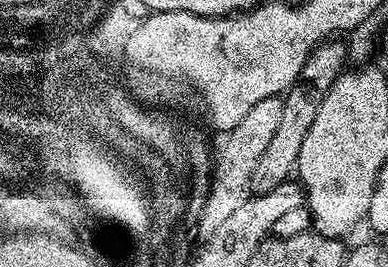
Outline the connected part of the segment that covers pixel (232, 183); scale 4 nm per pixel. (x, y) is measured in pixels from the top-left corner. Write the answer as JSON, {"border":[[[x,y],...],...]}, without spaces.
{"border":[[[282,96],[263,99],[262,104],[251,107],[250,115],[235,130],[234,136],[228,140],[227,147],[223,151],[222,157],[219,158],[215,191],[212,194],[212,202],[209,203],[212,216],[198,216],[197,219],[200,234],[206,235],[210,233],[216,221],[220,221],[225,215],[230,215],[236,207],[241,207],[241,203],[247,200],[249,196],[246,188],[247,177],[250,177],[251,169],[254,168],[259,153],[264,154],[265,147],[269,147],[273,134],[277,131],[278,124],[281,123],[282,107]]]}

